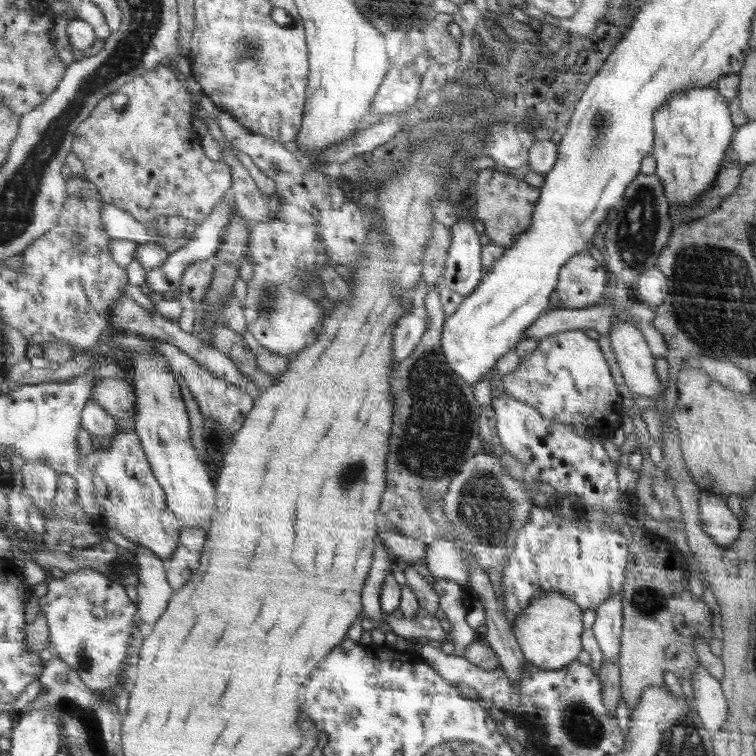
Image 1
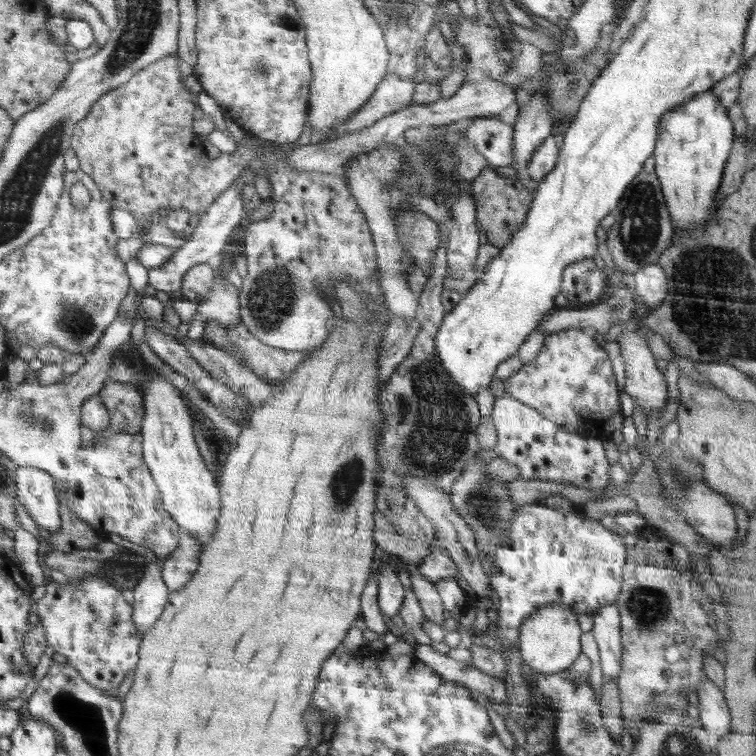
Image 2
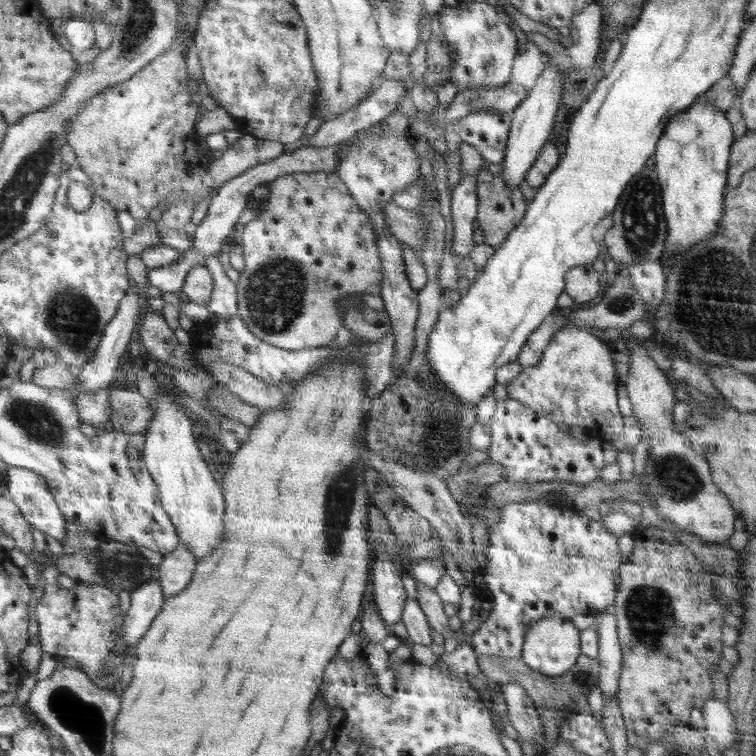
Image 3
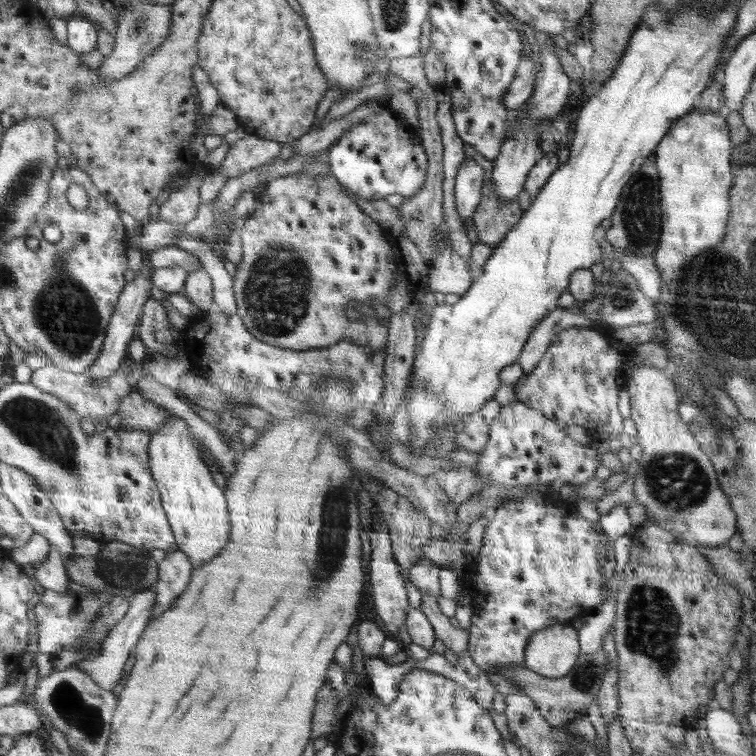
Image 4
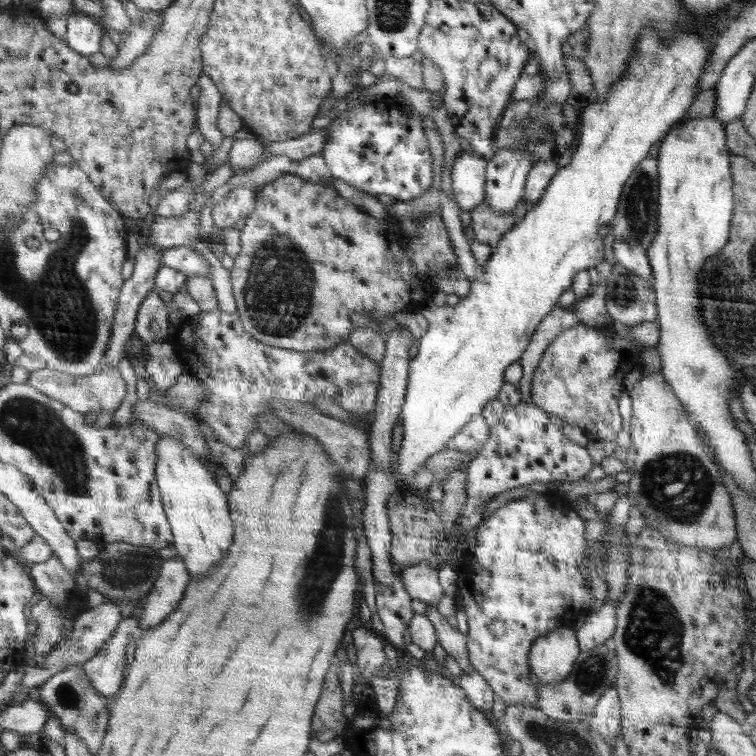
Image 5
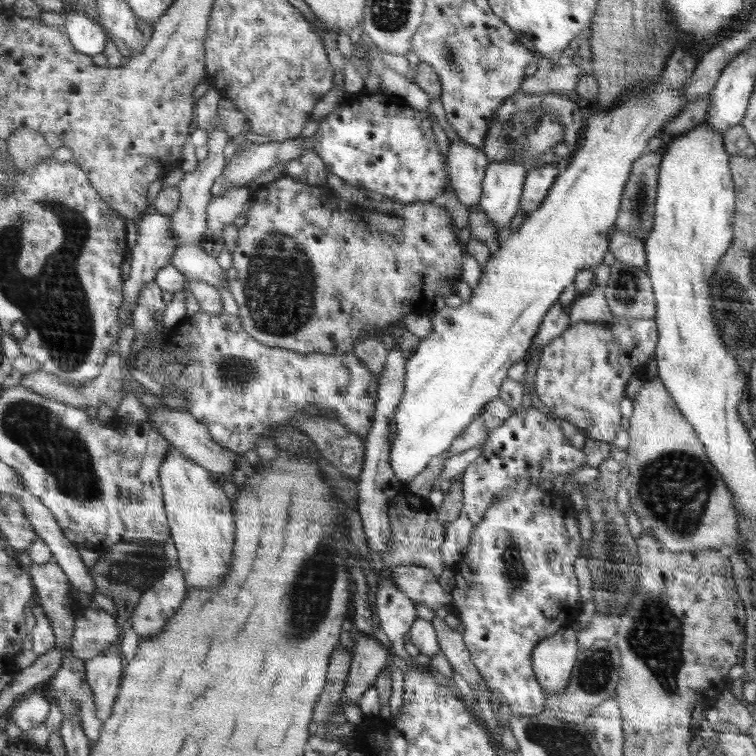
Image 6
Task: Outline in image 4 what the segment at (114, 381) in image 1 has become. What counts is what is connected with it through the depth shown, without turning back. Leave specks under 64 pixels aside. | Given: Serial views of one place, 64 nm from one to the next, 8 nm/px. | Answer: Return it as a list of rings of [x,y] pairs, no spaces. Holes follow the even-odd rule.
[[[133,392],[123,398],[119,406],[121,416],[121,430],[145,430],[157,434],[161,426],[167,424],[167,420],[179,418],[173,412],[163,410],[161,406],[145,400],[139,392]]]

